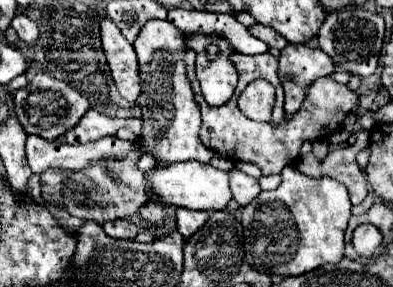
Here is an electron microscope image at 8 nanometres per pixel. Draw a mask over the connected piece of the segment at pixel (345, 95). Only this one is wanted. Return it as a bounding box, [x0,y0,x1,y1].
[187,49,359,175]

